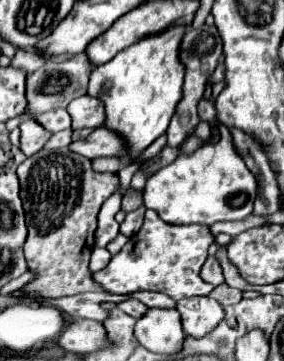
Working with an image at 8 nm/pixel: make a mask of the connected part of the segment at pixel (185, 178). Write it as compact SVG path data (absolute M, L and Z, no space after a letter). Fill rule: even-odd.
M221 125L221 141L203 145L191 155L179 155L173 163L155 171L143 189L143 203L171 225L213 225L217 221L237 221L253 213L257 179L233 147L231 133Z

